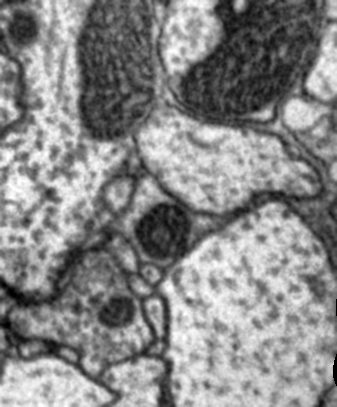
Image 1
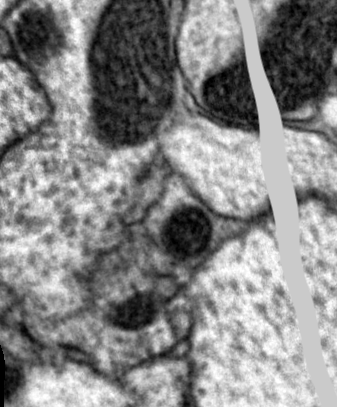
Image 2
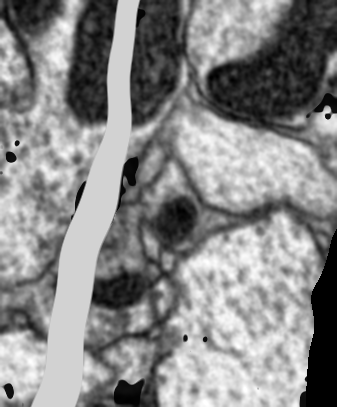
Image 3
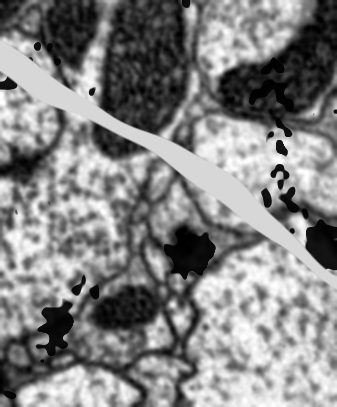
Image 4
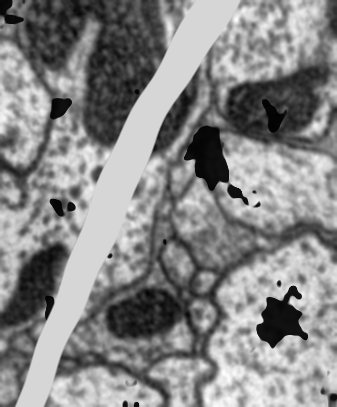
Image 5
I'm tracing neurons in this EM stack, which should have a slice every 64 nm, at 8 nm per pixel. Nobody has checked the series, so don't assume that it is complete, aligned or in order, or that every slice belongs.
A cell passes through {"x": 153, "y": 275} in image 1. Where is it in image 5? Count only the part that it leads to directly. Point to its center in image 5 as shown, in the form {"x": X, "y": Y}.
{"x": 203, "y": 284}

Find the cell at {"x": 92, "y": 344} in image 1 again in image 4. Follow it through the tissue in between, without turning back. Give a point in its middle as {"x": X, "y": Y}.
{"x": 125, "y": 318}

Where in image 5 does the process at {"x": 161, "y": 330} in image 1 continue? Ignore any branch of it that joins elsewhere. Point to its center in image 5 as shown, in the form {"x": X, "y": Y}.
{"x": 203, "y": 314}

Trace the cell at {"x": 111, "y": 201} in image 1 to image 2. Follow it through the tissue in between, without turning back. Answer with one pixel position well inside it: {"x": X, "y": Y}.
{"x": 149, "y": 192}

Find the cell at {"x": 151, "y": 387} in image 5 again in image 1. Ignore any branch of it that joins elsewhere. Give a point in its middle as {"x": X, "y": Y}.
{"x": 41, "y": 399}

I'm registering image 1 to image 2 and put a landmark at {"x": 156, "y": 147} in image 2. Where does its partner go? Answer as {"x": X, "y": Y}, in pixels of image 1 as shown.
{"x": 136, "y": 145}

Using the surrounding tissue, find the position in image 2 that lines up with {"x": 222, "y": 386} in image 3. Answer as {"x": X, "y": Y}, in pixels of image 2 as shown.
{"x": 259, "y": 392}

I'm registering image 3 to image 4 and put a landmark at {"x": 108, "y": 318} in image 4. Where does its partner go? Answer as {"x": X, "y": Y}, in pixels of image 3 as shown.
{"x": 97, "y": 297}

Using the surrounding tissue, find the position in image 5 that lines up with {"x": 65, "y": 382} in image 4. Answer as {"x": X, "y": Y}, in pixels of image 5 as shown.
{"x": 83, "y": 379}

